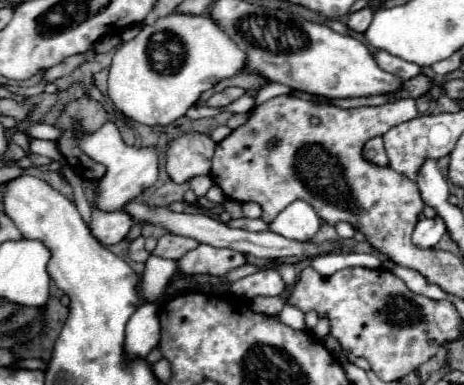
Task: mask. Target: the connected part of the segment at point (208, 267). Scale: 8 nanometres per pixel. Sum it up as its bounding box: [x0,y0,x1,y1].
[176,244,246,276]

